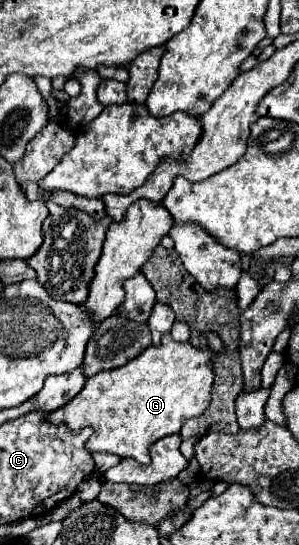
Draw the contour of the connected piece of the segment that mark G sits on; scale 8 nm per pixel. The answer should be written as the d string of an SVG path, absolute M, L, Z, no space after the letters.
M167 333L159 347L147 347L131 363L89 377L71 403L49 415L49 423L65 423L73 431L93 427L93 435L87 441L91 453L115 453L147 465L149 447L157 439L179 433L187 419L203 415L209 407L215 379L209 359L211 351L203 351L191 343L179 343Z

